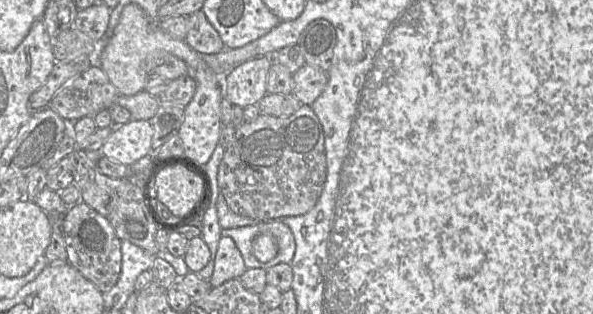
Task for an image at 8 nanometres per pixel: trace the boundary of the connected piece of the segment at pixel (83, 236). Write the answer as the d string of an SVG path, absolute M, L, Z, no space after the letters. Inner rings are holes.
M84 202L76 203L64 216L63 235L68 263L103 294L117 283L122 267L121 240L108 219Z

